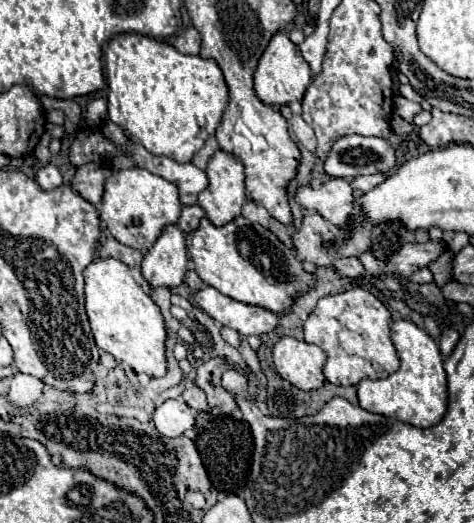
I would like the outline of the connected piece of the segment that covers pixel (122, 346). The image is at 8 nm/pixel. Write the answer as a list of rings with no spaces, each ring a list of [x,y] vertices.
[[[97,258],[85,272],[85,310],[97,348],[111,354],[117,362],[129,364],[137,374],[161,378],[167,374],[165,322],[159,306],[133,280],[129,266],[115,258]]]

